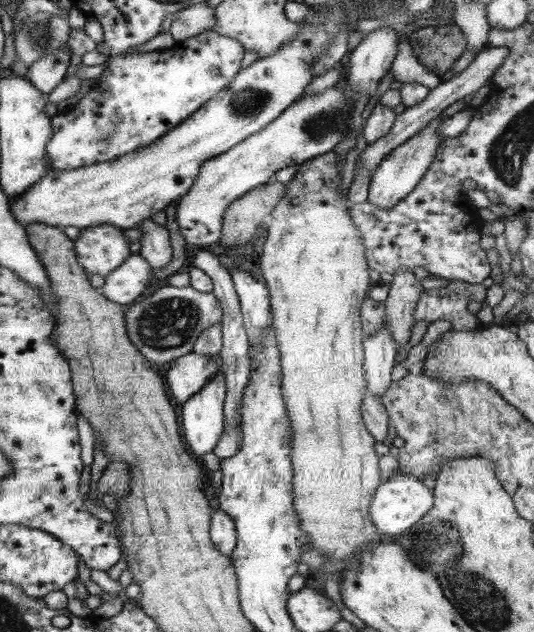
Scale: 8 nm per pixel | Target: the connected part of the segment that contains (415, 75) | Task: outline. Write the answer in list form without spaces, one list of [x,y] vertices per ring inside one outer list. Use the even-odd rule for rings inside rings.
[[[405,35],[397,44],[398,52],[394,57],[391,70],[395,80],[402,83],[421,84],[426,88],[436,88],[441,83],[441,76],[430,72],[423,64],[418,62],[413,48]]]

